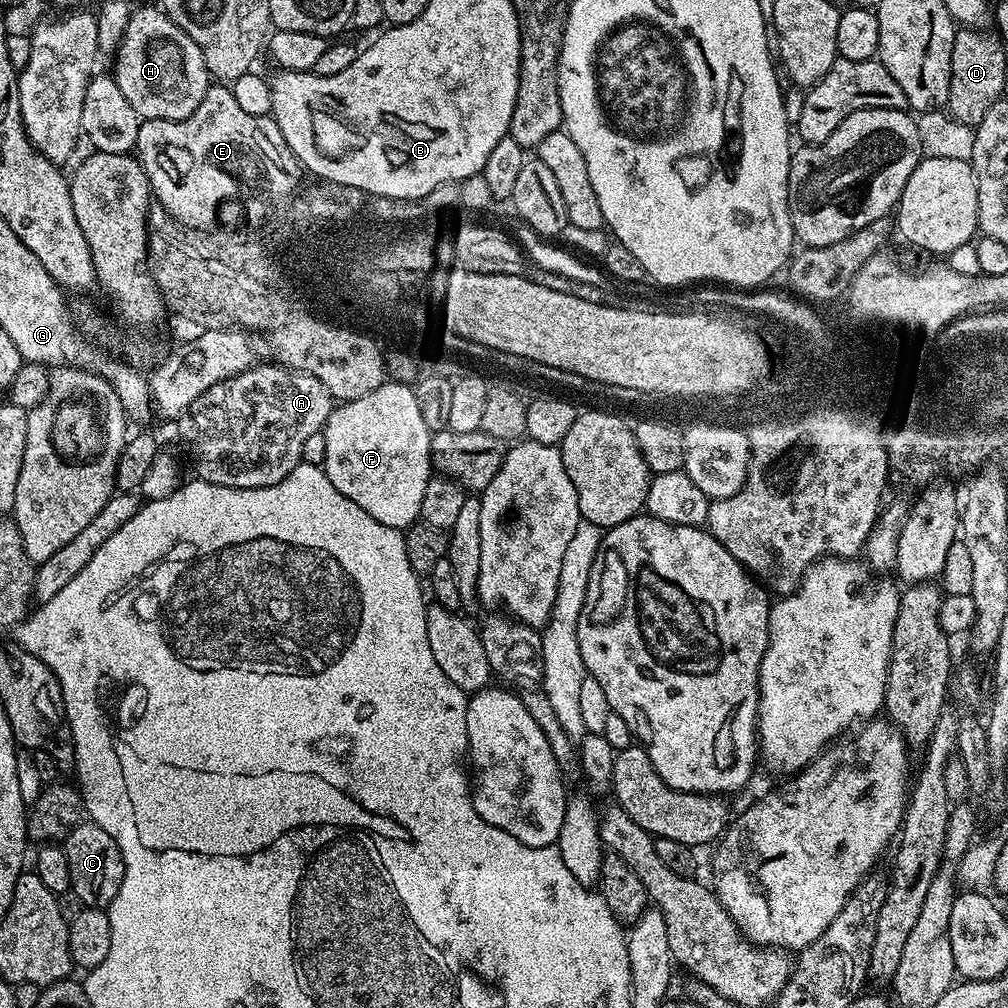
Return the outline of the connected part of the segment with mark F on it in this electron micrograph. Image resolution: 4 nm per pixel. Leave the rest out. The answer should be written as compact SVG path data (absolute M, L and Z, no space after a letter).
M385 382L378 390L337 403L323 426L326 440L324 472L334 482L334 490L346 494L350 502L358 502L370 518L378 518L382 526L407 529L420 520L422 494L426 494L426 482L434 475L432 466L432 431L426 426L418 411L415 391L404 382Z

